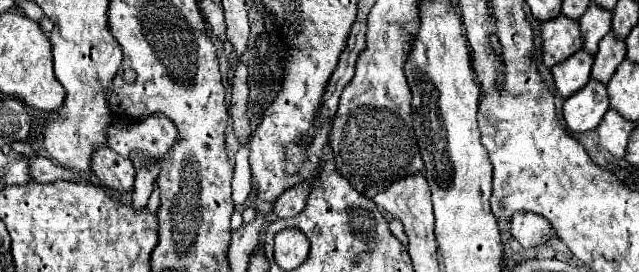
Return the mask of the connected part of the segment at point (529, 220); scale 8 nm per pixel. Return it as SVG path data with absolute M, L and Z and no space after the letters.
M520 211L520 213L512 215L510 233L524 249L530 249L530 247L544 245L548 241L548 237L552 235L552 227L544 217L536 215L536 213Z

